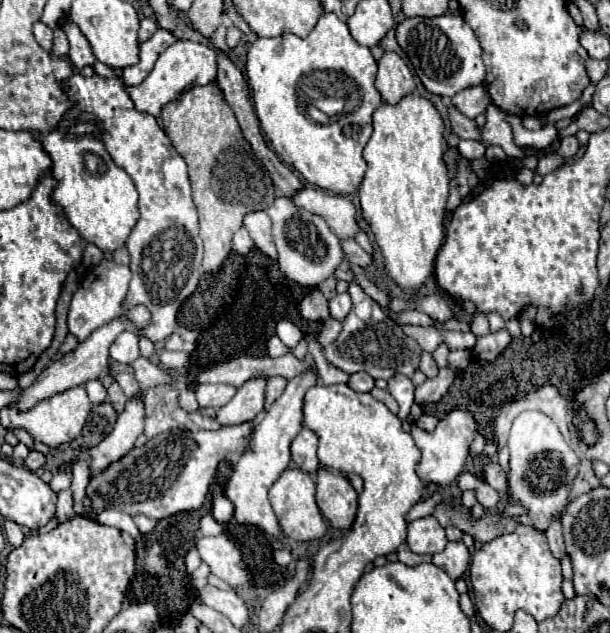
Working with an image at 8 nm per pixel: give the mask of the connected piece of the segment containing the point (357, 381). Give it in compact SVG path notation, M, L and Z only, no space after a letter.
M364 371L352 373L352 375L350 375L350 381L348 381L348 387L352 387L354 391L366 393L366 391L370 391L370 389L374 387L374 379L372 379L368 373L364 373Z

